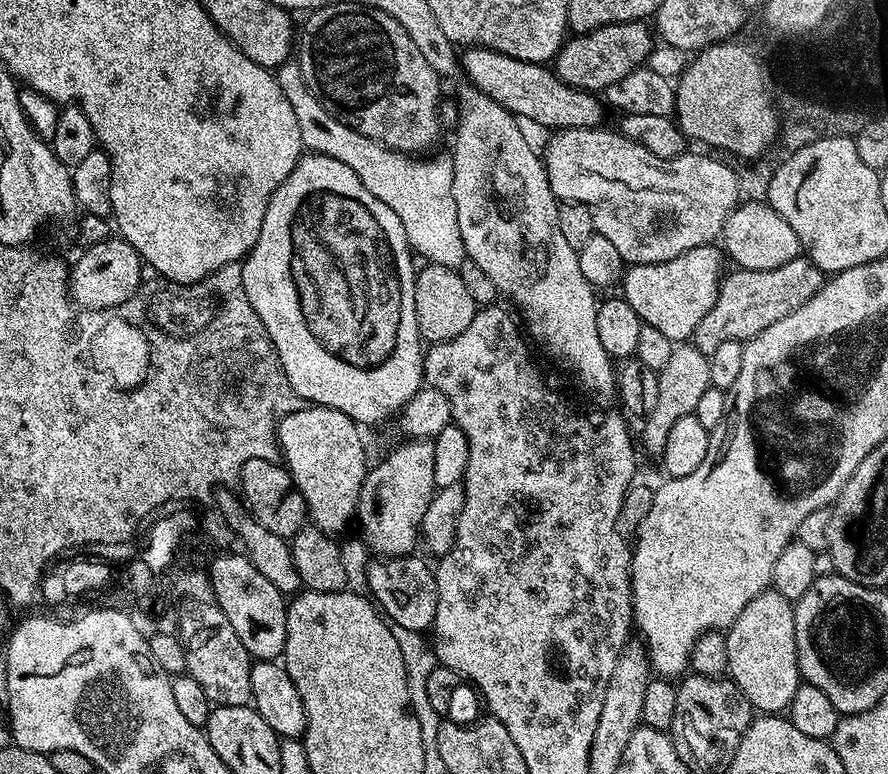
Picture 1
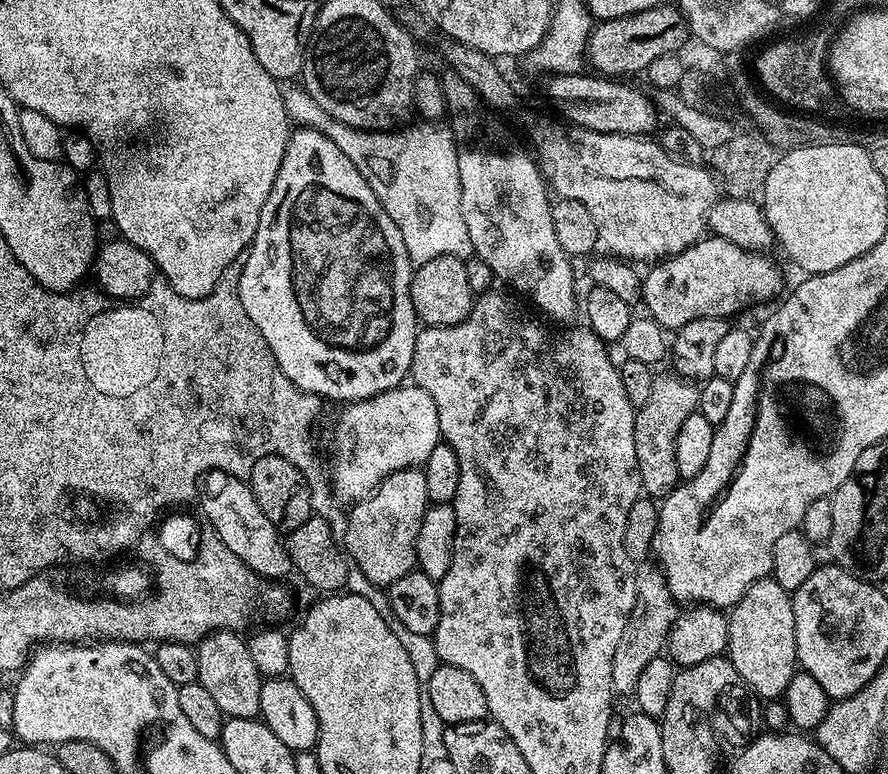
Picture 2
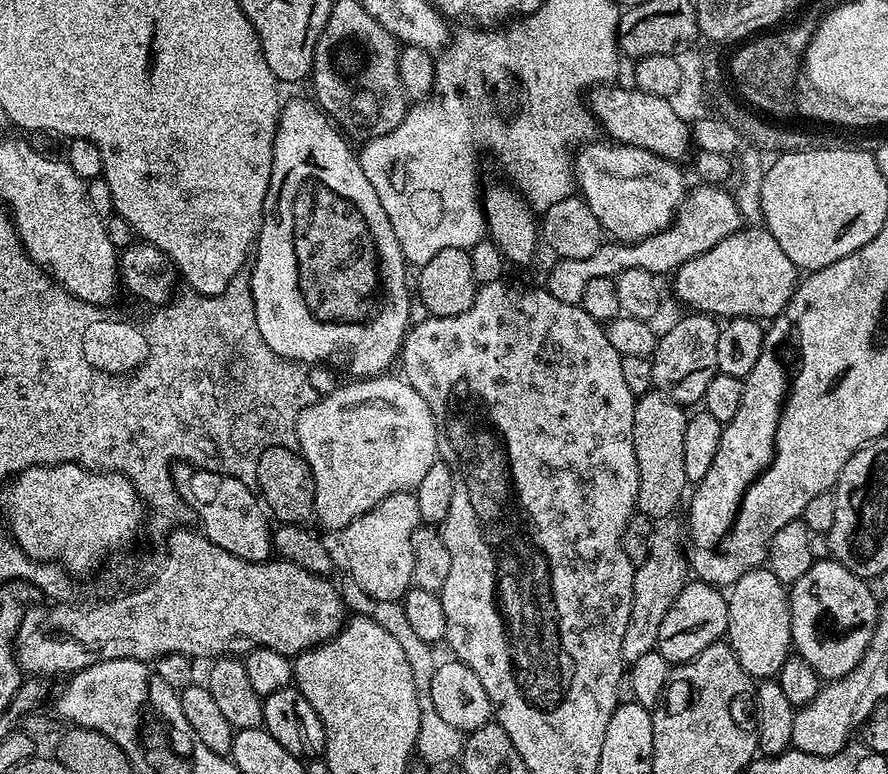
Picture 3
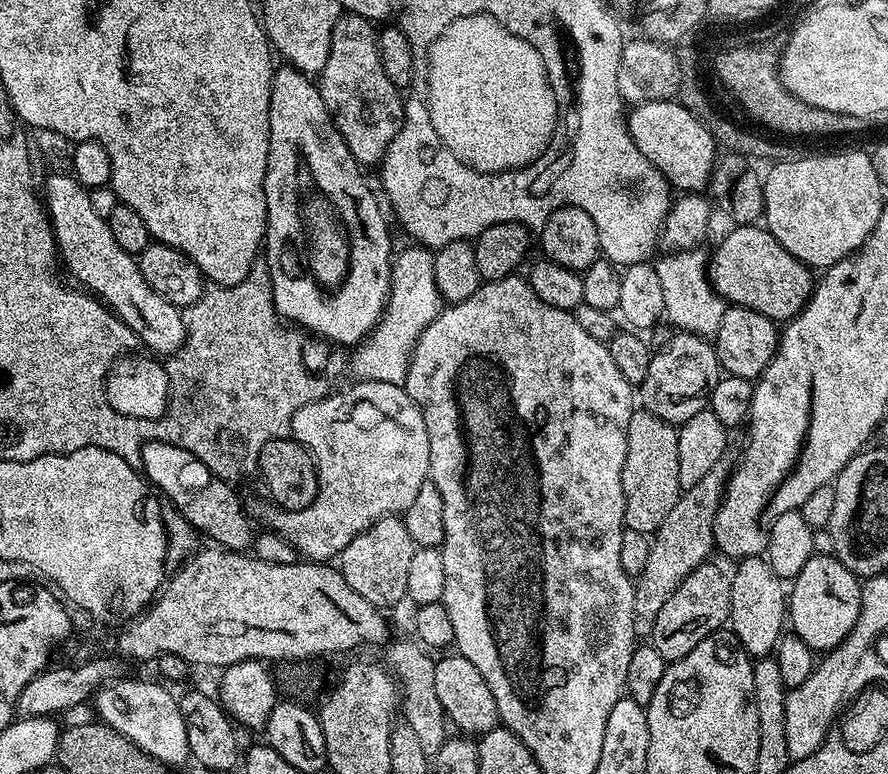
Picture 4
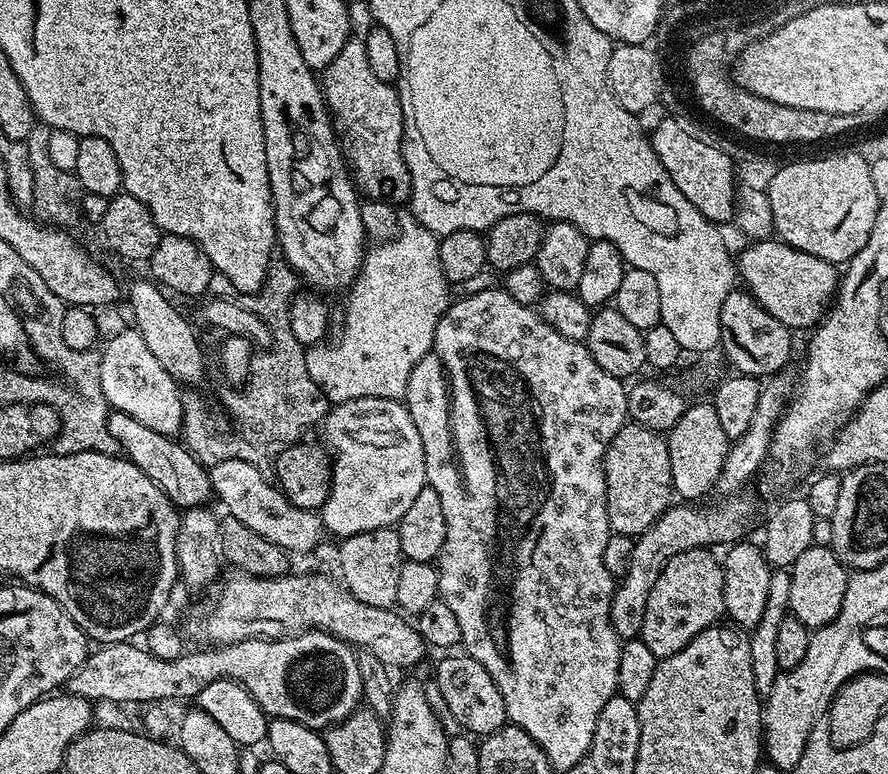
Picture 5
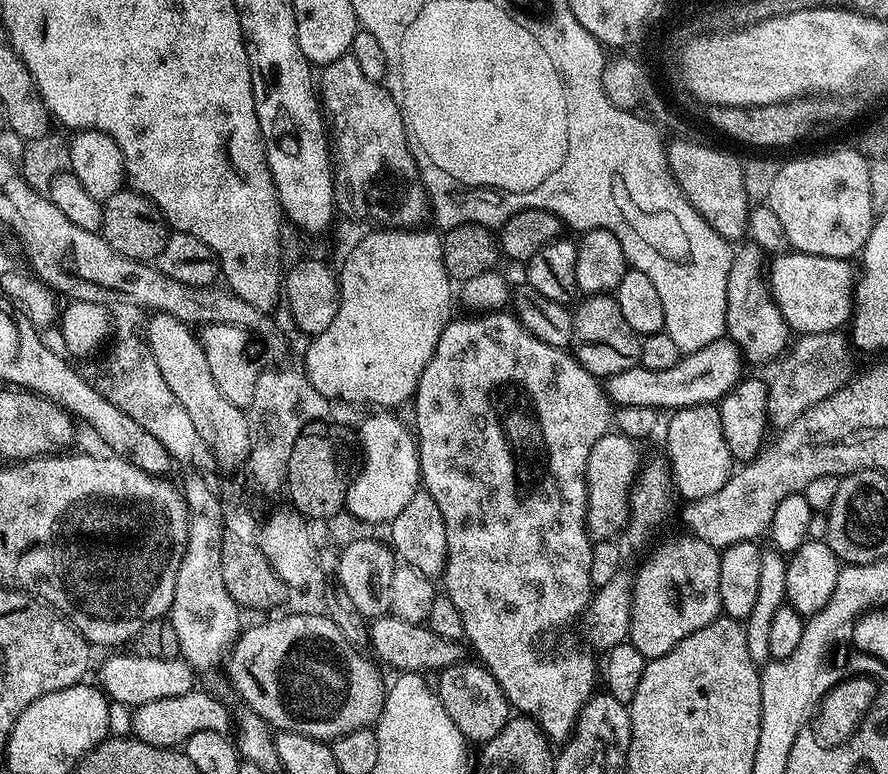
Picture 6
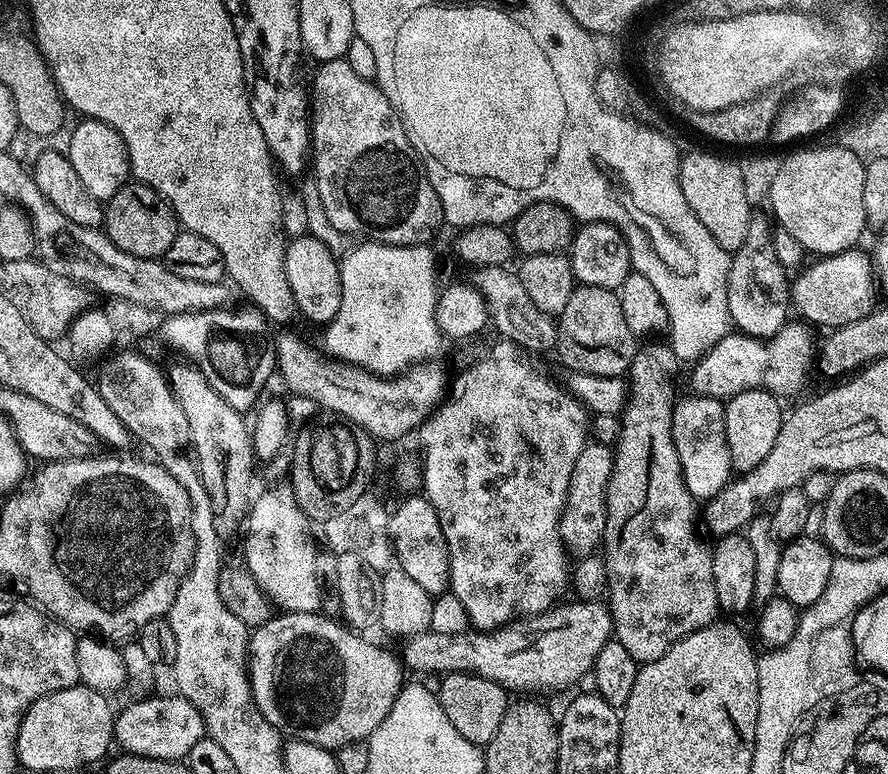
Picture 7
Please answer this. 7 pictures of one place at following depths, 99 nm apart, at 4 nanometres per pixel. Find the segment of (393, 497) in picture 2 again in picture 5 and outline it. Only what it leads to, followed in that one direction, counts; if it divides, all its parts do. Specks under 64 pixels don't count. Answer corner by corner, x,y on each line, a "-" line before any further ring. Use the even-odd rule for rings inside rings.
395,527
366,530
362,534
345,536
340,544
339,579
358,602
366,602
366,606
392,608
398,594
398,574
404,551

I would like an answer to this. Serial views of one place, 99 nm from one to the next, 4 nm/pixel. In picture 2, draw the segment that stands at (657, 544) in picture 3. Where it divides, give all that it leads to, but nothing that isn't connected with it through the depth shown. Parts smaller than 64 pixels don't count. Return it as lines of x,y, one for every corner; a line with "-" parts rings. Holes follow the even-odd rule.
659,570
641,571
636,582
634,610
630,610
626,630
622,630
622,638
618,641
618,650
614,650
614,662
610,665
610,682
613,693
617,697
631,697
635,693
642,670
665,651
668,632
677,615
678,606
670,594
668,583
664,581
663,572

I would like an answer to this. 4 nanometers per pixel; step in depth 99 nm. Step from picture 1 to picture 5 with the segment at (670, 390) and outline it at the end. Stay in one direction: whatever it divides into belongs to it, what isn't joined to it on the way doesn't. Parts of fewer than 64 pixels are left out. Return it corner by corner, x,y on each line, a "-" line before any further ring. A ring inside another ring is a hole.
625,422
622,430
614,434
602,467
606,478
609,529
617,536
633,538
650,530
650,526
654,526
654,522
668,509
674,496
667,439
654,429

